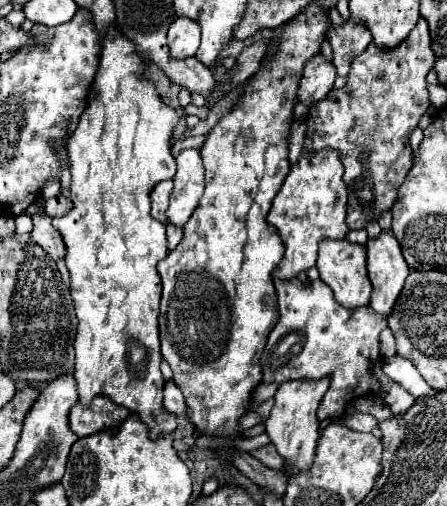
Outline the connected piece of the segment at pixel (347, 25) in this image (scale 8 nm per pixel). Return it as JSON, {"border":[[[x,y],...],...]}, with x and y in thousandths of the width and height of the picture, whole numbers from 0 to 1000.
{"border":[[[772,38],[767,49],[740,49],[732,73],[745,97],[745,128],[754,132],[754,148],[776,148],[790,117],[808,109],[830,81],[830,65],[817,45],[794,45],[785,38]]]}

